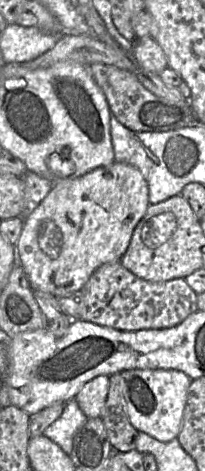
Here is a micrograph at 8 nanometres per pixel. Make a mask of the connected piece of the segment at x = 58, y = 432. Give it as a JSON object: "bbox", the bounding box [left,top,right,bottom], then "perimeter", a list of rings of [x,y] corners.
{"bbox":[44,399,88,455],"perimeter":[[[71,399],[65,402],[63,413],[45,430],[44,435],[70,455],[73,450],[74,436],[87,419],[88,417],[80,409],[77,401]]]}

